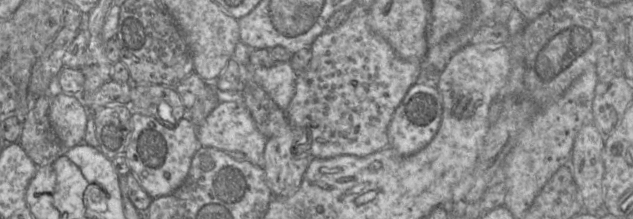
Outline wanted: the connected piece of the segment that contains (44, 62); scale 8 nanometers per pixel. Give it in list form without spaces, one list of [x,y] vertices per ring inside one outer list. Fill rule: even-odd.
[[[63,26],[53,42],[34,64],[28,85],[28,92],[31,95],[35,97],[43,95],[51,81],[59,75],[64,67],[63,57],[78,31]]]

